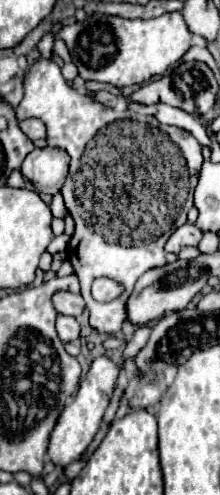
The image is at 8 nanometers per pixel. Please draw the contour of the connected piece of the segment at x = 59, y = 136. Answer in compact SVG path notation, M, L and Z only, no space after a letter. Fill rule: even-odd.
M38 59L24 75L24 99L16 107L16 117L28 119L38 117L46 125L46 141L50 147L60 147L70 155L70 173L62 187L62 197L66 209L76 221L74 235L68 243L68 259L82 285L82 297L90 311L90 325L100 333L114 333L122 327L126 313L126 301L132 293L136 279L154 267L162 267L178 259L195 259L199 254L197 247L184 248L178 254L169 253L164 243L174 233L176 227L188 221L188 211L192 209L192 195L196 189L198 173L202 169L204 157L202 147L192 133L158 123L152 115L138 115L132 111L114 111L98 103L92 95L78 93L72 89L60 73L60 65L52 59ZM98 277L108 277L124 287L124 293L110 303L98 303L90 295L92 281Z

